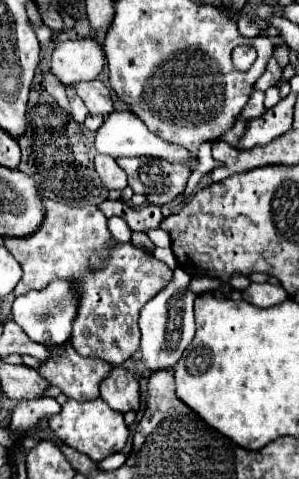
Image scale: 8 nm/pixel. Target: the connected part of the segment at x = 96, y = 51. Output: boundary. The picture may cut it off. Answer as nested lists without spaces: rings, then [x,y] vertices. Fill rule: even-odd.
[[[93,37],[59,41],[51,59],[51,71],[59,77],[63,85],[93,81],[103,71],[103,65],[103,45],[97,43]]]

